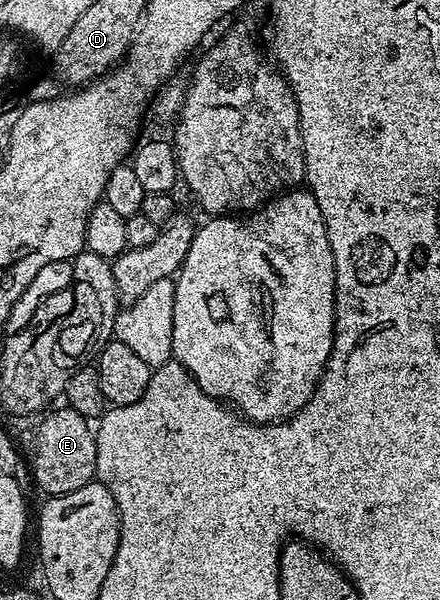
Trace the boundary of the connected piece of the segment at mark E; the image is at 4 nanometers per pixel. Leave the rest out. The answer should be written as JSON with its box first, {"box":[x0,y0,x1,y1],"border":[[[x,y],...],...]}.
{"box":[33,407,97,497],"border":[[[68,407],[56,409],[49,411],[54,413],[46,412],[40,418],[42,421],[37,429],[37,442],[33,445],[33,477],[37,480],[38,487],[49,497],[79,491],[79,487],[94,480],[97,472],[94,426],[83,415],[79,415],[79,411]]]}

